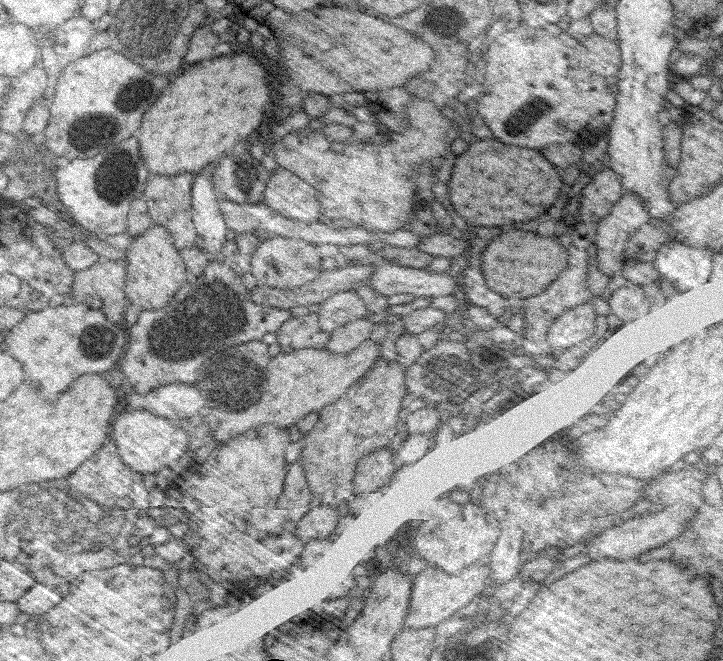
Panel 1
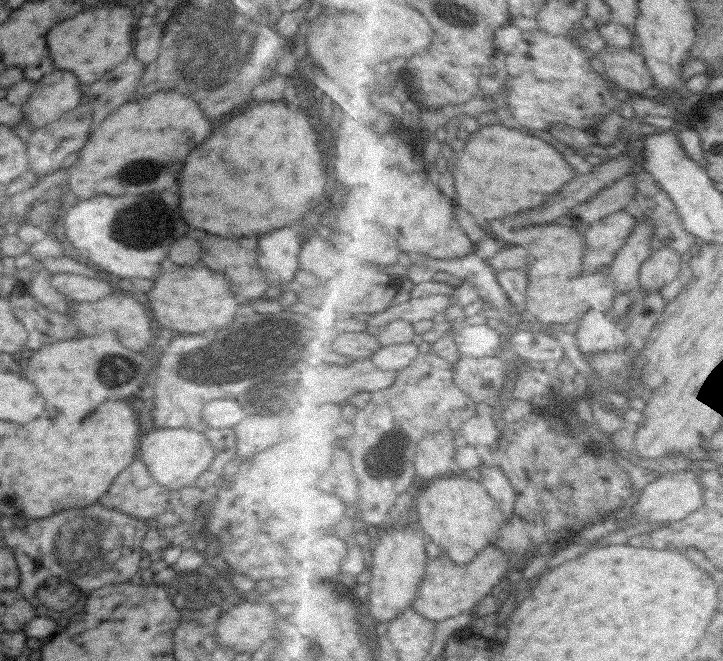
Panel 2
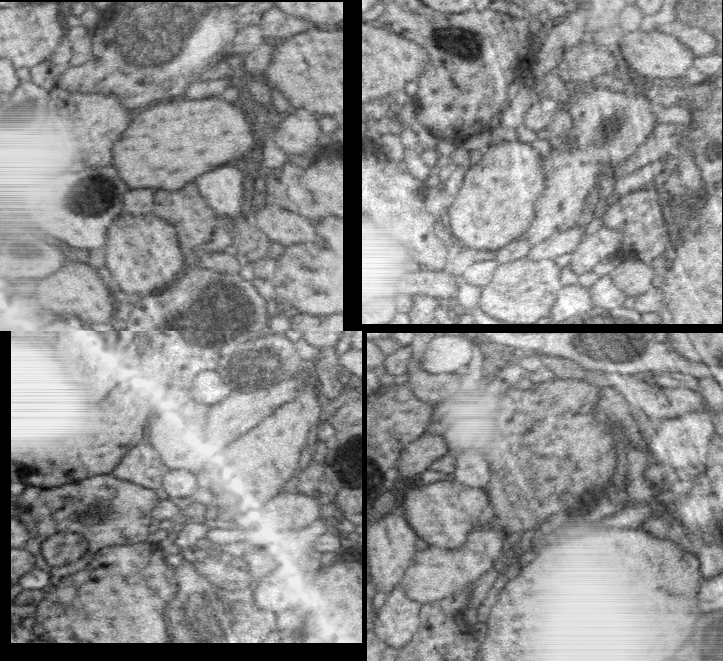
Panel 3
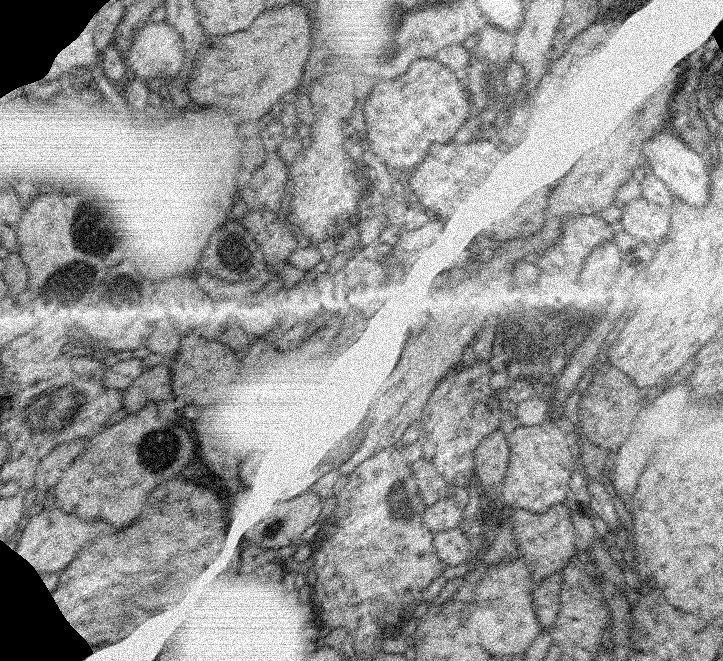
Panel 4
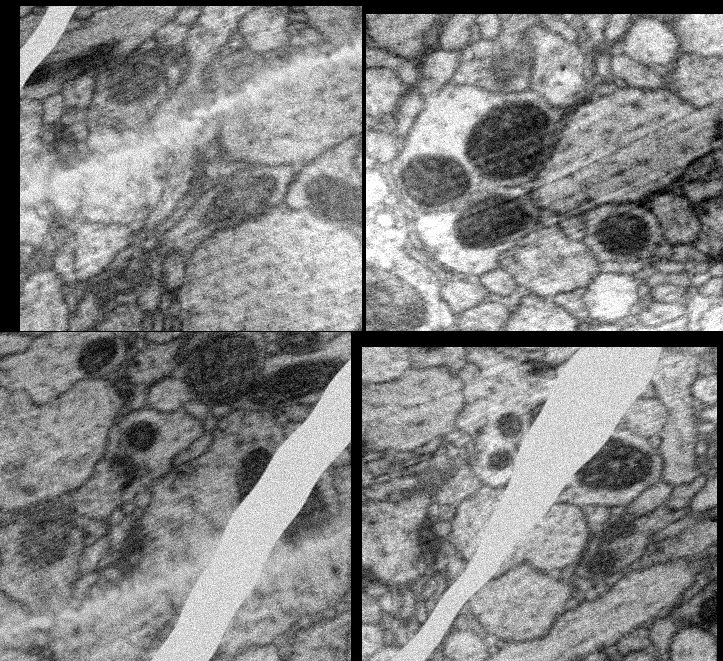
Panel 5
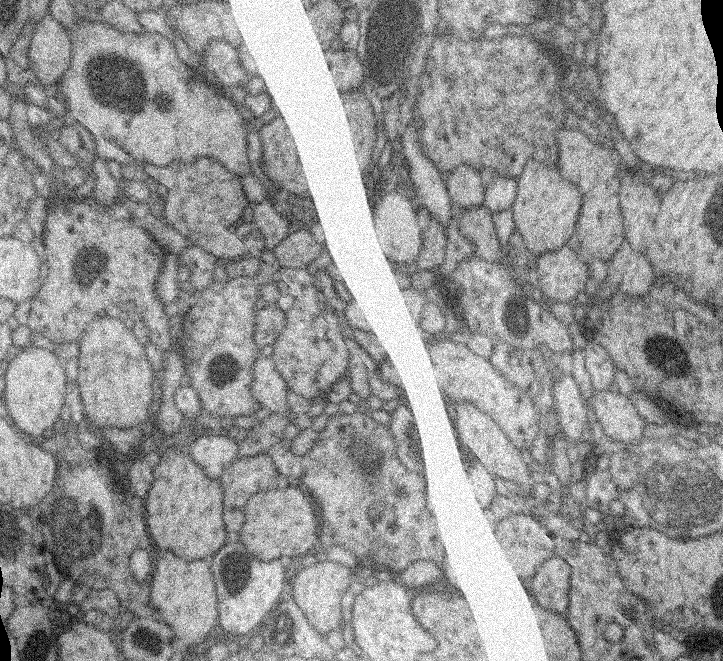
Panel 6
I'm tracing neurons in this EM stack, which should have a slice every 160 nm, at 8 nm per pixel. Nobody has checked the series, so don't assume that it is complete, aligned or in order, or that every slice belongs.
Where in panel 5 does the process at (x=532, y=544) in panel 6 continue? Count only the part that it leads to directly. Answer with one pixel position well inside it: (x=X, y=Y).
(x=154, y=439)

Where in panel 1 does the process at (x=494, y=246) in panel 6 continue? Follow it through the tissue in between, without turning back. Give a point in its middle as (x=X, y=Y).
(x=371, y=474)

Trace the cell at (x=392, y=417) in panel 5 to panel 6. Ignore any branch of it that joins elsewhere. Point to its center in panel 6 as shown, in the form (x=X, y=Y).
(x=117, y=382)

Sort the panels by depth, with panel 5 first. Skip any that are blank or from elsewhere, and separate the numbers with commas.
5, 4, 1, 2, 3, 6

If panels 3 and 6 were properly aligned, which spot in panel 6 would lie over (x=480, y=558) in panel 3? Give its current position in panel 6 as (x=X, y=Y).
(x=594, y=178)

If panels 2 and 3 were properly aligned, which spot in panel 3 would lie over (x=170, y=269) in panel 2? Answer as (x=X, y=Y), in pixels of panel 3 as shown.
(x=129, y=230)

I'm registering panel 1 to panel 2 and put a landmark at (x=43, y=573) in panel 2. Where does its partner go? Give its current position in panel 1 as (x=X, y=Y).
(x=40, y=545)

